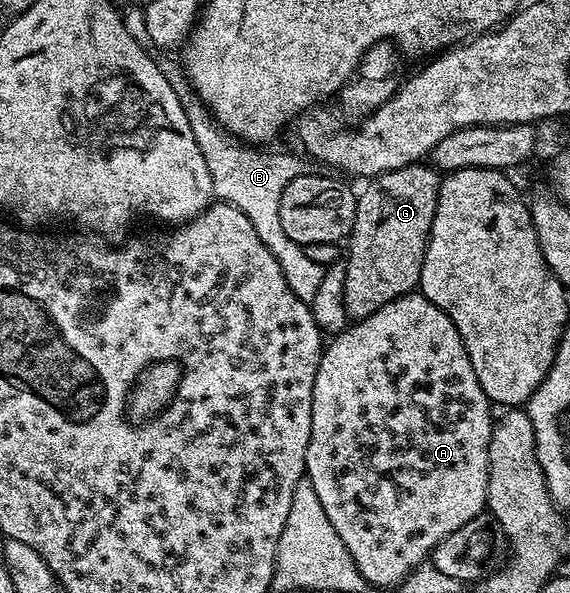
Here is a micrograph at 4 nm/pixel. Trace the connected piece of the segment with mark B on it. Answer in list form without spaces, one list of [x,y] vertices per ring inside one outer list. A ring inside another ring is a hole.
[[[169,59],[160,60],[158,65],[163,75],[167,76],[167,81],[171,83],[172,90],[179,95],[195,143],[198,144],[199,151],[206,160],[214,198],[239,207],[247,215],[255,228],[255,233],[279,263],[292,293],[300,301],[309,303],[315,297],[323,280],[326,266],[308,259],[303,246],[288,238],[283,223],[279,220],[279,206],[283,191],[292,179],[307,173],[309,165],[306,165],[299,156],[291,153],[261,153],[265,151],[232,141],[228,134],[218,127],[212,113],[194,92],[185,76],[184,68],[178,62],[176,64]]]

